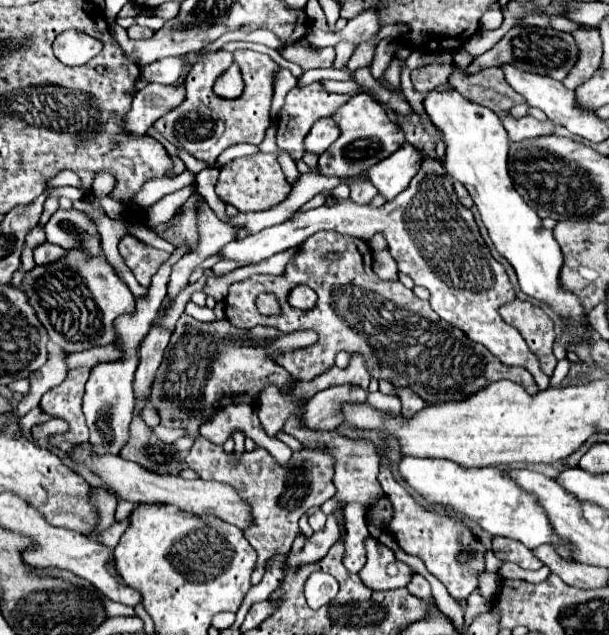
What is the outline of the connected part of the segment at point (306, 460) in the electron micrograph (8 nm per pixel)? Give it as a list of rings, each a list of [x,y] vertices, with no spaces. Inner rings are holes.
[[[197,438],[191,452],[185,456],[185,462],[199,474],[199,478],[227,482],[237,490],[237,494],[243,500],[249,502],[255,524],[249,530],[245,530],[245,538],[249,538],[249,544],[259,554],[251,578],[253,584],[261,582],[265,574],[265,564],[271,556],[291,550],[291,544],[297,536],[299,518],[311,506],[321,506],[325,500],[335,496],[335,484],[333,484],[335,458],[329,454],[327,446],[317,448],[303,446],[299,452],[293,452],[291,460],[285,466],[281,466],[261,446],[255,446],[253,452],[243,452],[237,456],[235,452],[225,454],[223,446],[211,444],[205,438]]]

